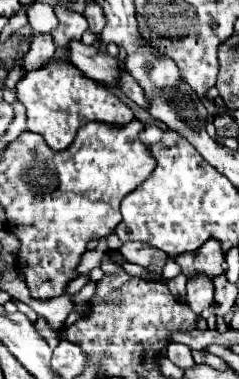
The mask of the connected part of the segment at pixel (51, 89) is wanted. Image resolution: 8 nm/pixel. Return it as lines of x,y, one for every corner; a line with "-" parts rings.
51,60
39,70
31,70
17,84
17,96
27,108
27,130
43,136
51,150
65,150
77,130
87,122
105,122
105,124
127,124
133,120
131,108
121,102
111,90
93,84
79,68
67,62

